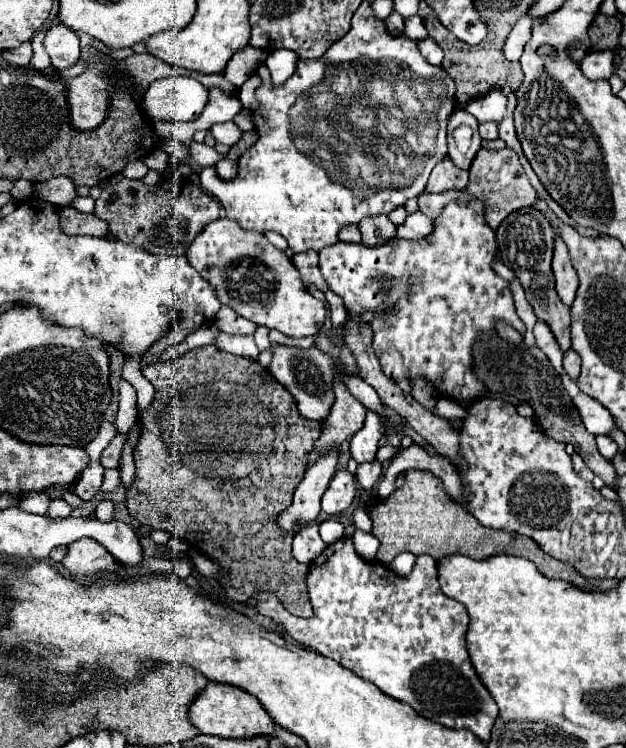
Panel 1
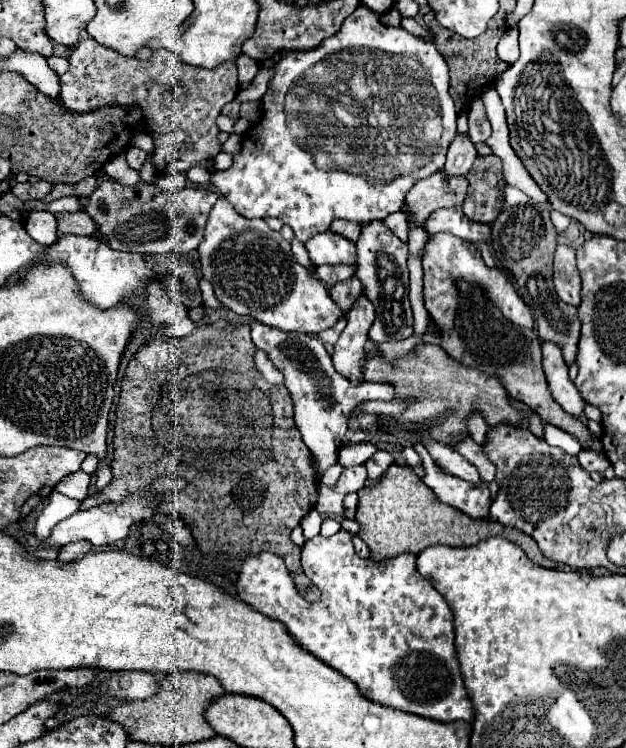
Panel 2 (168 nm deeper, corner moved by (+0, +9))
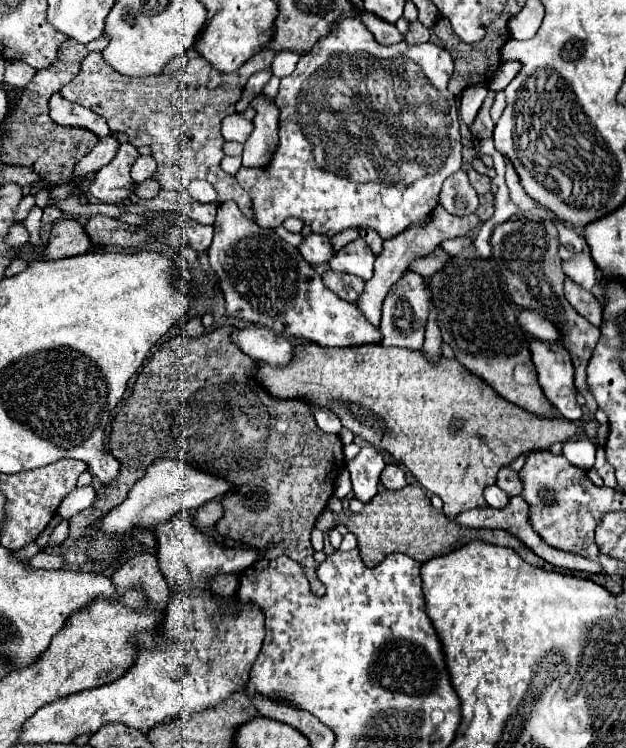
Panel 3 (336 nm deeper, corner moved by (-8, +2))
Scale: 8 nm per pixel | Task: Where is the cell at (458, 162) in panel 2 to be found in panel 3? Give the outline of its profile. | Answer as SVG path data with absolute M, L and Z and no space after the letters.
M462 169L444 181L440 199L442 199L444 207L450 209L450 213L454 213L454 215L470 215L478 207L478 195L472 189L472 185L468 183L466 171L462 171Z

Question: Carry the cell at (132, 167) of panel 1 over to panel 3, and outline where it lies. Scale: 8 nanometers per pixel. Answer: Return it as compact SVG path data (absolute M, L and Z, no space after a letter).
M138 157L136 163L132 165L132 179L136 183L142 183L146 179L150 179L156 171L156 161L152 157Z

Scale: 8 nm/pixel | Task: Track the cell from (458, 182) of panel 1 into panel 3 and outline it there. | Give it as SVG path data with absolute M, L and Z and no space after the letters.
M438 201L438 205L432 209L432 215L430 215L428 223L424 223L424 225L412 225L412 227L408 227L408 231L404 231L404 235L398 235L396 239L384 241L384 249L382 249L382 253L376 257L376 263L374 263L374 277L372 277L370 281L366 281L364 293L362 293L360 299L356 301L356 305L358 305L358 309L364 313L364 317L366 317L374 327L380 327L382 301L384 301L384 297L388 295L388 289L390 289L390 287L402 277L402 273L408 269L410 261L412 261L414 257L430 255L442 241L454 239L454 237L462 237L462 235L466 235L468 231L472 231L476 225L478 225L478 217L476 217L476 215L464 215L464 217L450 215L450 213L442 207L442 203Z

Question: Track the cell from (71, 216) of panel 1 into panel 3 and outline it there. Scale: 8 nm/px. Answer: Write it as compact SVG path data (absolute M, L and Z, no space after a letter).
M60 219L54 223L50 233L50 243L46 247L48 259L62 259L62 257L74 257L90 251L92 241L88 239L88 233L76 219Z

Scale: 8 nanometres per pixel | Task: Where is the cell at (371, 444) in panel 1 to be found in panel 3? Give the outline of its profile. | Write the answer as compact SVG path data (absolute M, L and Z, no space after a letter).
M344 469L344 471L338 475L338 479L336 479L336 491L334 491L334 495L336 495L338 499L344 499L350 491L352 491L352 487L350 487L350 479L348 479L348 469Z

